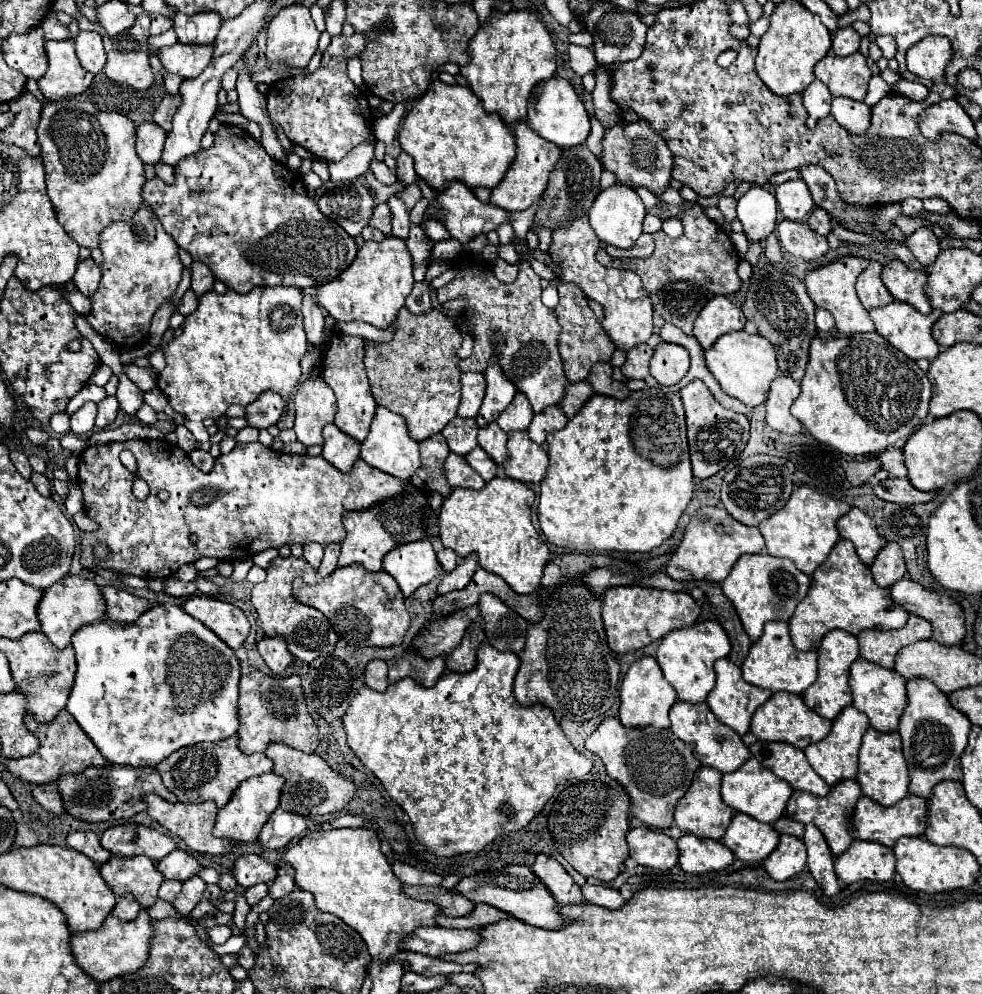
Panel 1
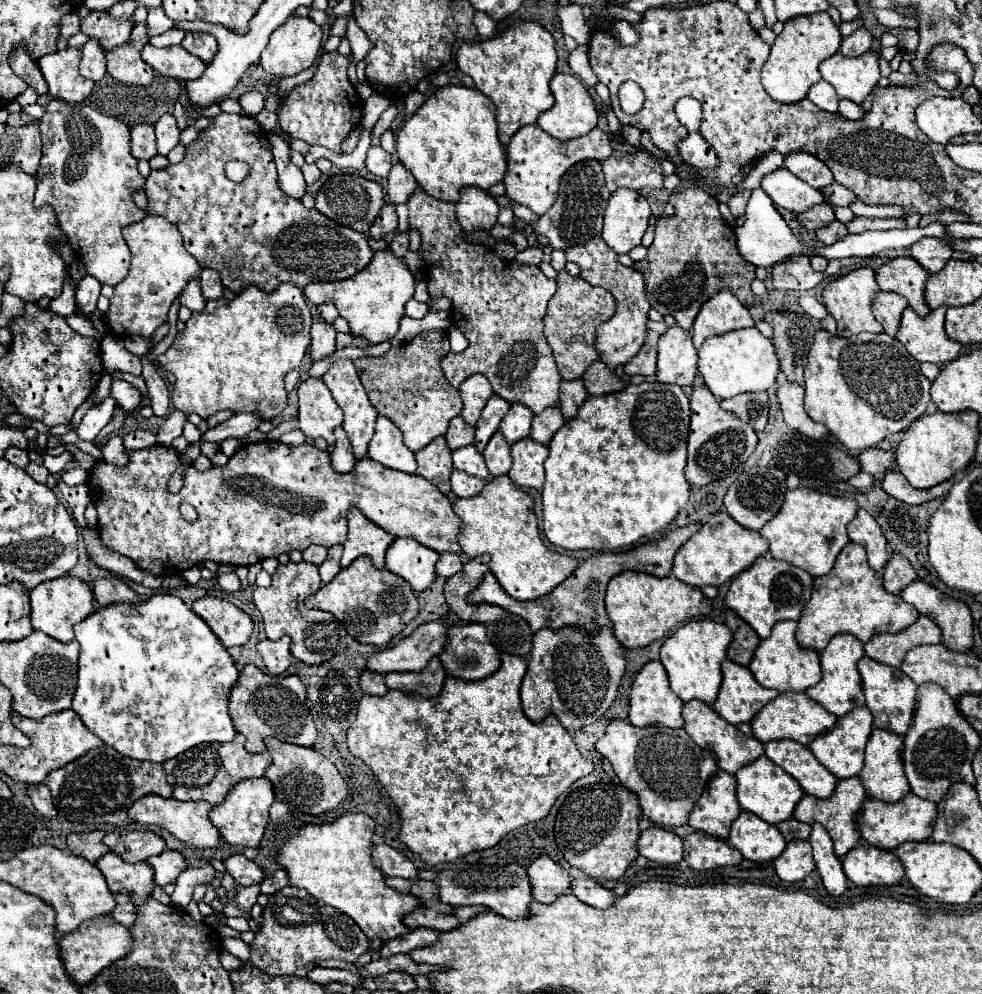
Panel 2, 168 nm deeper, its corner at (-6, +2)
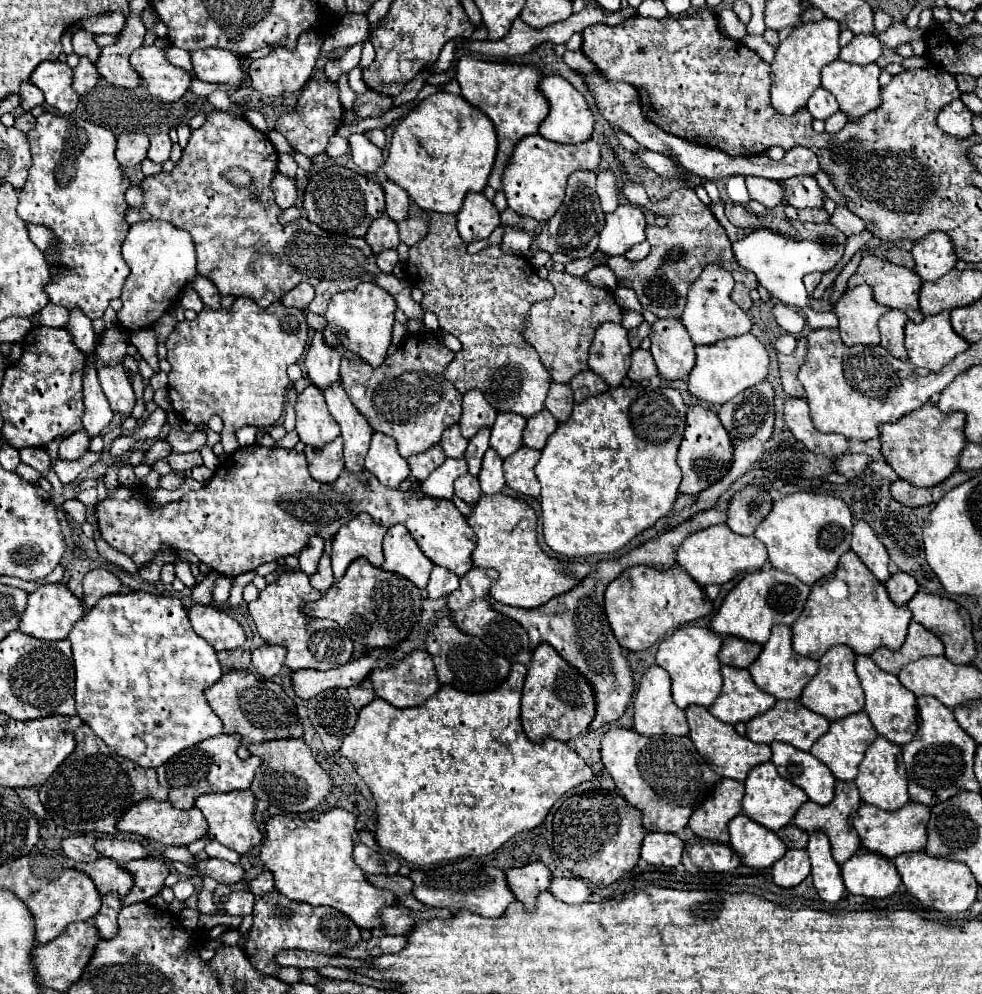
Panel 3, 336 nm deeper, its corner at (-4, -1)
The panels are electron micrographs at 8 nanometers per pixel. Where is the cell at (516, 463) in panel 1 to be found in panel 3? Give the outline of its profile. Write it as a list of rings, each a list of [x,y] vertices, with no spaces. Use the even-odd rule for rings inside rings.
[[[521,446],[515,454],[505,458],[503,472],[505,472],[507,486],[519,494],[537,498],[541,492],[541,484],[533,472],[533,468],[539,462],[539,458],[541,458],[541,452],[527,448],[527,446]]]

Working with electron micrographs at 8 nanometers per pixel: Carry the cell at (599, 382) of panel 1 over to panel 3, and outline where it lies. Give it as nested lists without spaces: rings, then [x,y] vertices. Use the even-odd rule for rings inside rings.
[[[585,370],[583,374],[577,374],[575,378],[571,378],[569,386],[573,388],[573,396],[575,396],[575,404],[583,402],[589,396],[597,396],[603,394],[609,386],[591,370]]]

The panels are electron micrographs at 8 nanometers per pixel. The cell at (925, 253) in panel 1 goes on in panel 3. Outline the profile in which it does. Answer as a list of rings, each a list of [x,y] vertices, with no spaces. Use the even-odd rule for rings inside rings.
[[[931,232],[919,242],[915,242],[911,250],[917,266],[917,274],[921,280],[937,280],[945,276],[957,264],[957,254],[951,238],[943,232]]]

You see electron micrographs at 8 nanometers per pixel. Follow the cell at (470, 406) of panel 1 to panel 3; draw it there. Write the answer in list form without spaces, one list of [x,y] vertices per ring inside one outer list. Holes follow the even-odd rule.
[[[471,390],[463,396],[463,416],[459,420],[461,434],[471,440],[479,430],[491,428],[497,412],[491,410],[489,402],[483,398],[479,390]]]

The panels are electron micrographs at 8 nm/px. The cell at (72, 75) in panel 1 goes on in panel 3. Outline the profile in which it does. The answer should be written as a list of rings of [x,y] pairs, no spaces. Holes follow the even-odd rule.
[[[41,62],[29,78],[43,94],[47,106],[55,108],[59,114],[71,114],[77,108],[79,94],[71,88],[73,70],[65,62]]]

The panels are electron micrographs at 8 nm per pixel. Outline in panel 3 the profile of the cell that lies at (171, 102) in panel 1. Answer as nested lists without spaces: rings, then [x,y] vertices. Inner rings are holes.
[[[151,134],[149,136],[149,152],[147,152],[147,158],[157,162],[157,164],[163,164],[165,160],[169,160],[169,154],[171,154],[171,140],[169,140],[169,134]]]

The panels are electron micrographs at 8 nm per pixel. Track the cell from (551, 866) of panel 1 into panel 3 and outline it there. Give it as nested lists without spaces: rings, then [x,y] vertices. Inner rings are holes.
[[[531,862],[521,868],[505,870],[505,878],[507,878],[507,886],[515,894],[515,898],[519,902],[523,902],[525,910],[531,912],[535,908],[537,894],[549,888],[549,882],[553,876],[543,862]]]

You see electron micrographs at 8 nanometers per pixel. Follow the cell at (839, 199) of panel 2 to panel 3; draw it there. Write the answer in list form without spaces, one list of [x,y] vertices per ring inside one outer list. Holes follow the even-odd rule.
[[[799,176],[799,178],[787,178],[781,182],[787,190],[785,202],[795,208],[823,208],[821,200],[821,188],[817,186],[813,176]]]

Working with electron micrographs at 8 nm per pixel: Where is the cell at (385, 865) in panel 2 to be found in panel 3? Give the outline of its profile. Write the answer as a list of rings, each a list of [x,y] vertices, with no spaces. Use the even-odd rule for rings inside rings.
[[[355,844],[353,858],[357,866],[363,870],[363,874],[387,874],[393,876],[399,870],[399,860],[383,850],[367,848],[365,844]]]

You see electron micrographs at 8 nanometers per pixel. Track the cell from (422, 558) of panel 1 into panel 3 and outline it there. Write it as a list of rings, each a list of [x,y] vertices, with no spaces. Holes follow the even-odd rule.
[[[395,524],[389,528],[385,534],[383,542],[383,552],[385,552],[385,562],[383,570],[397,572],[405,578],[409,578],[417,588],[425,588],[429,582],[429,574],[433,570],[433,562],[421,552],[413,536],[403,524]]]

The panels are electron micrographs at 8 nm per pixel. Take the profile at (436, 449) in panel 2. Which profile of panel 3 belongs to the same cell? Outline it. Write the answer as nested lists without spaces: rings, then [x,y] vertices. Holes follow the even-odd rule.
[[[433,446],[431,450],[423,452],[423,454],[415,454],[409,458],[409,466],[411,466],[411,476],[417,482],[423,482],[437,466],[441,466],[445,462],[445,454],[441,450],[441,446]]]

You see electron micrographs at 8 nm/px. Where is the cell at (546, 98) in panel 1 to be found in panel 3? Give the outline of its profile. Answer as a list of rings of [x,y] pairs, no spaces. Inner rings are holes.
[[[543,76],[539,80],[539,92],[549,102],[549,114],[539,126],[539,134],[545,140],[559,142],[559,144],[579,144],[591,138],[593,132],[593,114],[585,102],[585,98],[561,76]]]

